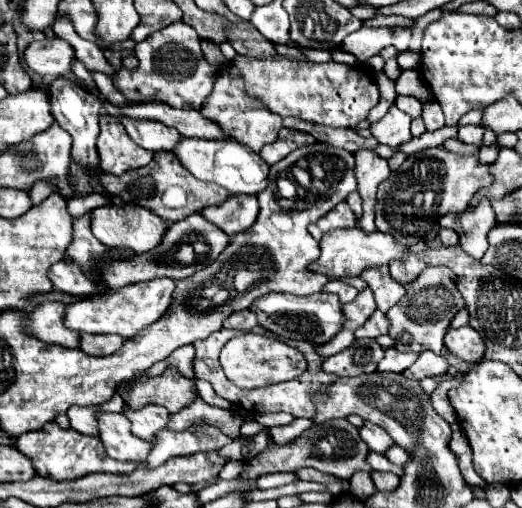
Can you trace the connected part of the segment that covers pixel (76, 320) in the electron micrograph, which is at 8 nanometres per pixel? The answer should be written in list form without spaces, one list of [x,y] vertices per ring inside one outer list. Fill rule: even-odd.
[[[157,278],[149,282],[137,282],[119,290],[105,290],[103,294],[77,300],[67,306],[65,324],[71,330],[89,334],[119,334],[123,338],[133,338],[145,326],[157,322],[171,306],[175,292],[175,280]]]

